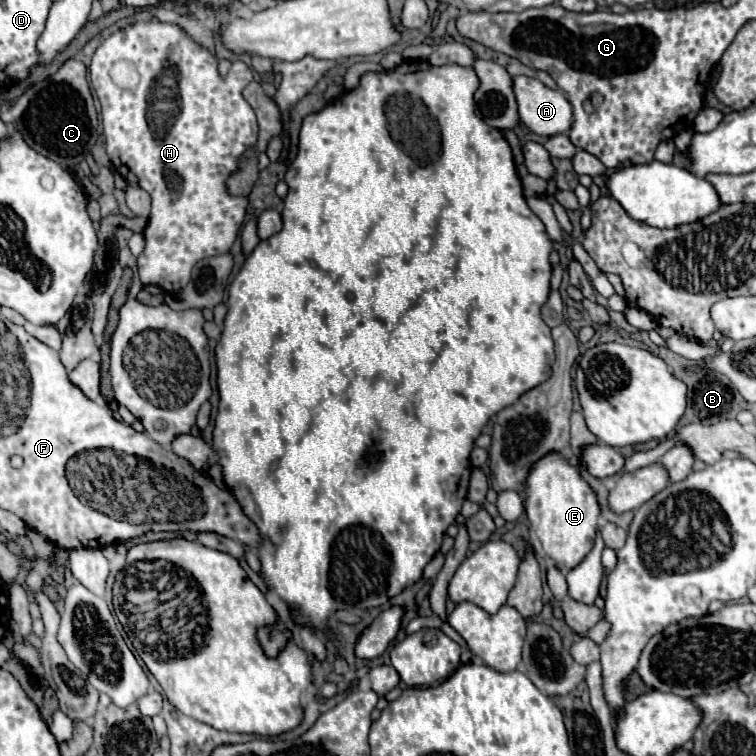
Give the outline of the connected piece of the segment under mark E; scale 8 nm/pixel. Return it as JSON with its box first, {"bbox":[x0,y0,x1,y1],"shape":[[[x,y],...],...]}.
{"bbox":[524,458,600,570],"shape":[[[546,458],[534,466],[530,482],[526,482],[524,508],[530,526],[534,528],[542,550],[560,568],[572,570],[578,566],[594,546],[600,506],[592,488],[582,480],[576,466],[568,458]]]}

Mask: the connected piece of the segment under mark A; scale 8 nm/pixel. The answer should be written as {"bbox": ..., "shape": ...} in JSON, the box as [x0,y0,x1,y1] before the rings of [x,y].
{"bbox":[512,78,570,134],"shape":[[[512,78],[514,96],[518,102],[520,122],[534,134],[568,134],[570,132],[570,102],[560,90],[546,88],[538,78]]]}

